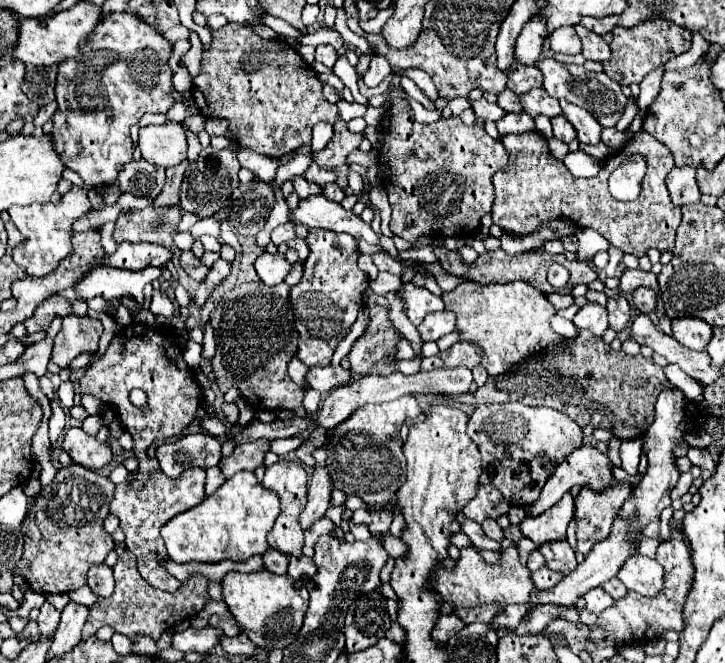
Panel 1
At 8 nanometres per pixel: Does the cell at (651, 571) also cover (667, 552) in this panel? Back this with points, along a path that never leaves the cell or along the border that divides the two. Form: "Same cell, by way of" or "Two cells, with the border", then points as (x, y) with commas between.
Two cells, with the border (629, 591), (637, 592), (645, 597), (656, 597), (661, 593), (664, 587), (665, 570), (655, 559)

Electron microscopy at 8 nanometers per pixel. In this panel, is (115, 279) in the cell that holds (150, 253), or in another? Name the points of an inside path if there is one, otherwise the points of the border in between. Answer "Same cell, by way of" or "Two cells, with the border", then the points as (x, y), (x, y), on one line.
Two cells, with the border (100, 264), (102, 266), (109, 266), (112, 268), (133, 271), (144, 270), (144, 268), (150, 266), (164, 268)

